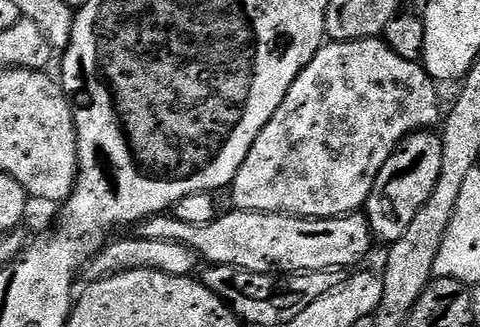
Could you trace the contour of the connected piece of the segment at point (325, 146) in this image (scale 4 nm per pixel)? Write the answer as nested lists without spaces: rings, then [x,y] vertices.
[[[377,37],[323,44],[308,67],[296,75],[284,103],[276,107],[276,115],[268,119],[268,127],[252,143],[252,151],[248,151],[248,159],[244,159],[232,186],[233,208],[243,213],[288,213],[307,219],[359,212],[376,183],[376,175],[380,175],[380,167],[388,163],[398,144],[411,133],[430,131],[439,124],[438,89],[419,62],[400,59]]]

